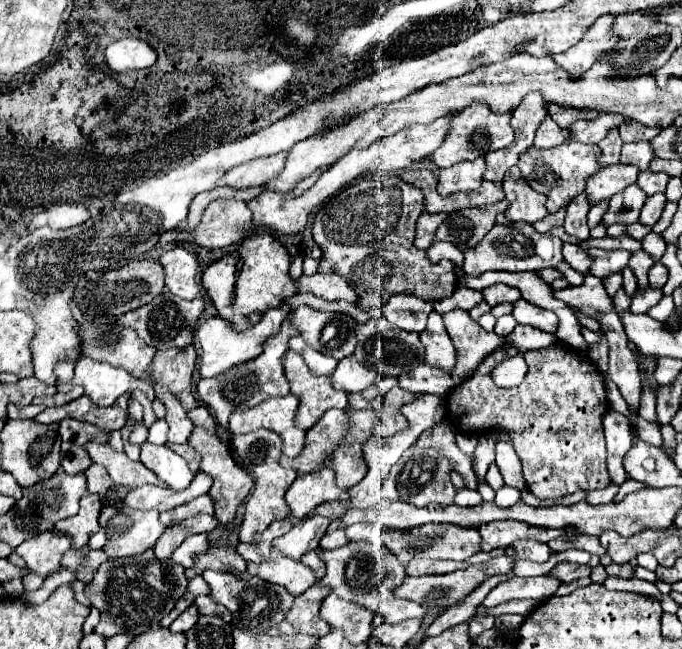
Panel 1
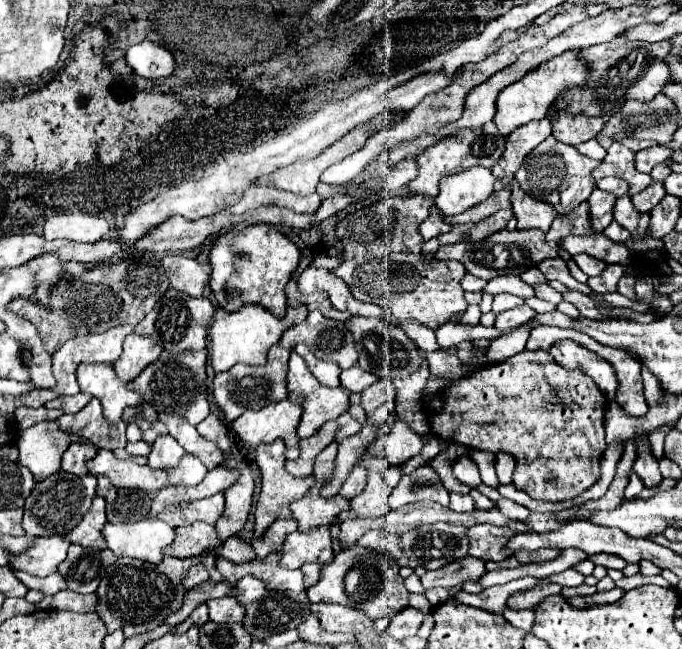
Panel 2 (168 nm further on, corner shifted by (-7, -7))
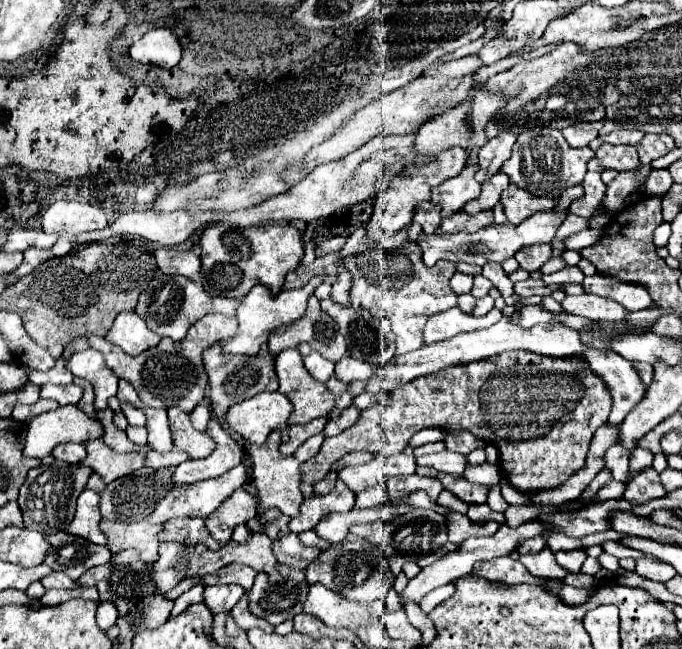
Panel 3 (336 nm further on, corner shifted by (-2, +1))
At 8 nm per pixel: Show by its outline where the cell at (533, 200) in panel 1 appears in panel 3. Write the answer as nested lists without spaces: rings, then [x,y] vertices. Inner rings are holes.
[[[509,184],[507,190],[503,190],[501,202],[505,206],[505,214],[511,224],[519,224],[537,212],[547,212],[555,204],[555,200],[533,196],[531,192],[527,192],[515,184]]]

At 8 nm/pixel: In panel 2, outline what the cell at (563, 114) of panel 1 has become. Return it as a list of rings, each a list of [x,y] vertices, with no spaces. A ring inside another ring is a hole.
[[[562,112],[556,114],[556,120],[552,122],[552,134],[556,136],[556,140],[576,146],[582,144],[590,138],[596,138],[596,134],[602,130],[604,120],[598,118],[590,118],[590,116],[566,116]]]

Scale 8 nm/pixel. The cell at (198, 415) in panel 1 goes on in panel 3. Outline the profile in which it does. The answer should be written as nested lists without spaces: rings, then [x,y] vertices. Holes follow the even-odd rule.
[[[201,402],[193,412],[191,412],[191,422],[193,426],[199,430],[199,432],[205,432],[209,422],[211,422],[211,408],[209,408],[209,402]]]

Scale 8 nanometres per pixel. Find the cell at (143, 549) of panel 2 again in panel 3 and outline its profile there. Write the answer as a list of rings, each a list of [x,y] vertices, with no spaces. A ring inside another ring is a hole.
[[[101,520],[101,530],[107,536],[107,548],[117,554],[127,548],[139,550],[143,562],[155,562],[157,556],[157,534],[161,532],[159,524],[151,524],[149,520],[125,524],[125,522],[111,522],[111,520]]]

